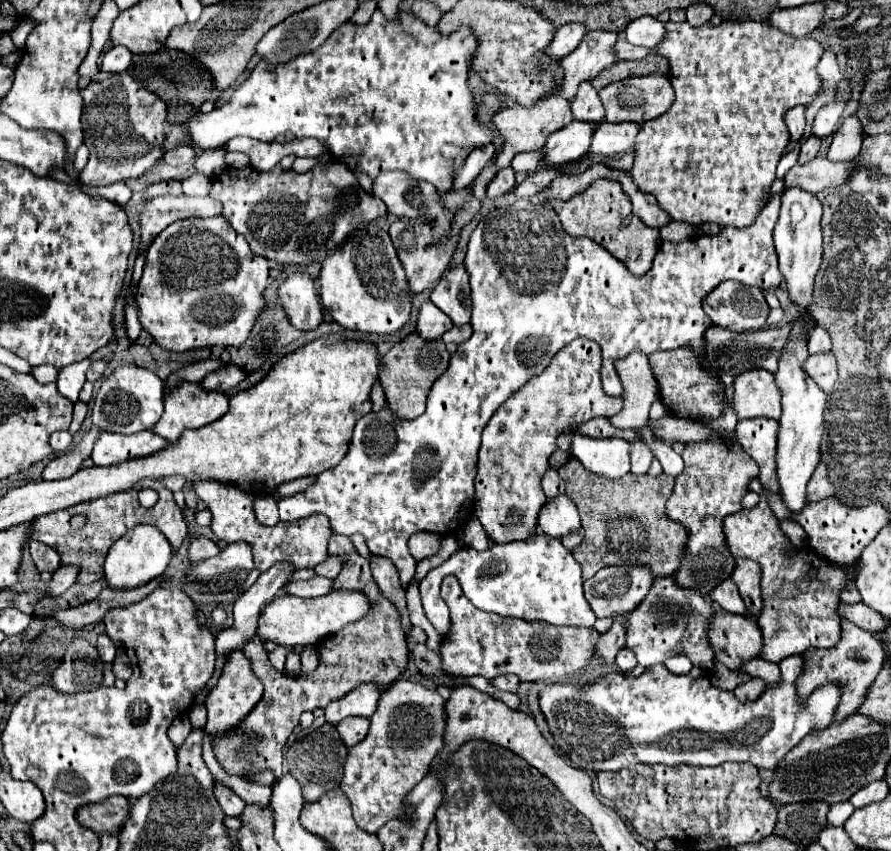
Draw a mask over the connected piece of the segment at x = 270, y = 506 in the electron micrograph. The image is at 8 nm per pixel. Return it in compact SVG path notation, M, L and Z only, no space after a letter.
M273 497L255 499L255 515L263 525L277 525L279 523L277 501Z

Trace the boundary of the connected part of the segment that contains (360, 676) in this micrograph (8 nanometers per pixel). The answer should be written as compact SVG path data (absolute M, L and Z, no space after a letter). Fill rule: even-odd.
M331 535L329 549L331 553L347 553L347 565L333 581L333 589L365 593L367 599L371 599L371 609L357 623L351 623L339 633L329 635L317 643L319 665L311 675L289 675L275 671L267 659L267 651L263 651L261 641L249 641L243 647L243 653L249 657L253 673L265 685L265 691L257 707L245 715L241 727L237 727L233 735L225 735L225 739L213 739L213 753L229 775L249 779L249 775L255 775L257 771L271 769L275 781L279 781L283 775L283 745L291 731L299 725L299 715L303 711L313 711L317 707L325 709L331 701L345 697L363 683L373 683L379 689L387 689L399 679L401 673L405 673L409 665L409 649L405 647L405 633L399 623L399 613L395 605L381 595L377 583L373 581L369 561L357 553L351 539L345 535Z

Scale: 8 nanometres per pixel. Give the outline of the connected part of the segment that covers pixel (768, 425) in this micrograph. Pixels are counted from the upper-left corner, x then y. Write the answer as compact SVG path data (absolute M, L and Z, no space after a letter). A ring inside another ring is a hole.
M753 417L753 419L741 419L735 431L737 441L743 445L745 453L753 457L753 461L759 465L761 483L771 491L779 491L775 473L777 427L779 423L773 419Z

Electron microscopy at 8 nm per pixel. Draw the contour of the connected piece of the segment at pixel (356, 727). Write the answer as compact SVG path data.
M347 717L337 725L337 731L347 747L357 745L369 731L369 719L365 717Z

